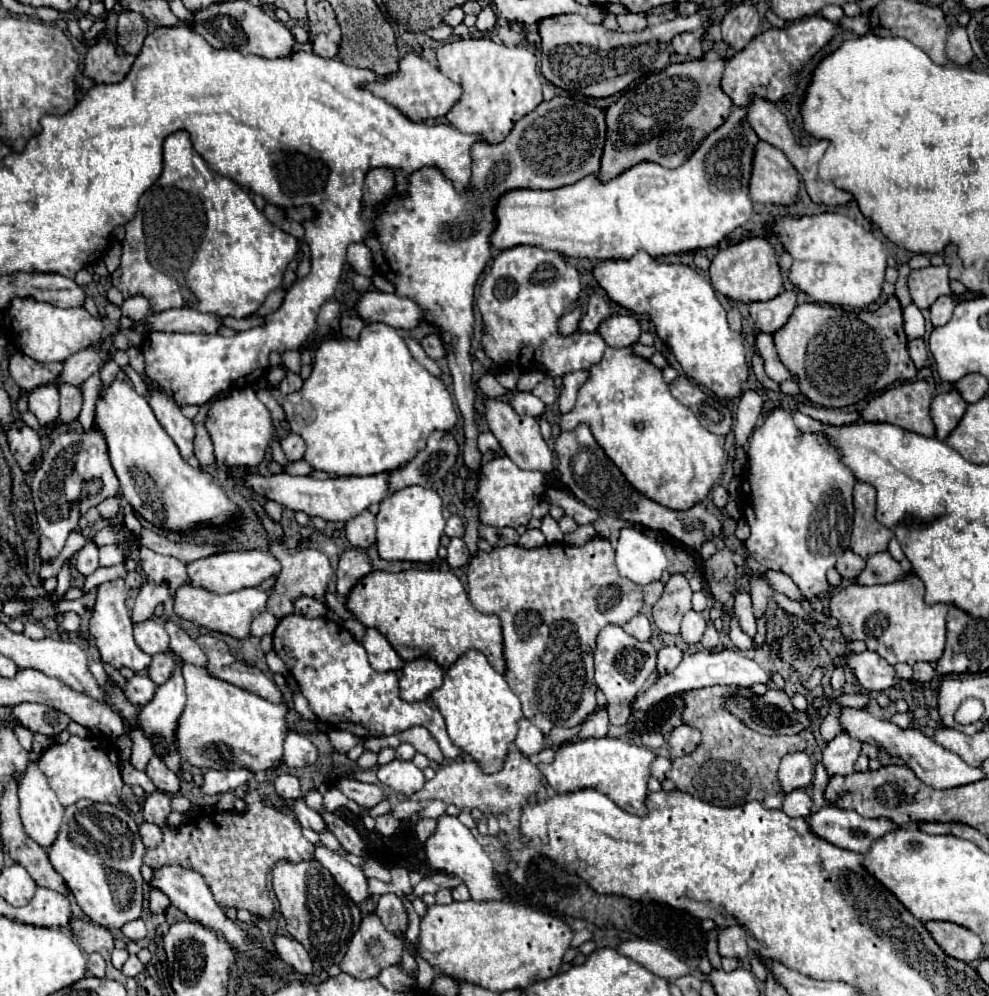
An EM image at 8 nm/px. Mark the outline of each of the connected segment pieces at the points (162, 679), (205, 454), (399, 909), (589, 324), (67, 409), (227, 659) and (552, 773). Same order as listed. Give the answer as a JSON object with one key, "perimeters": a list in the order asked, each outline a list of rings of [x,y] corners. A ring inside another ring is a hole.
{"perimeters":[[[[155,654],[151,666],[147,668],[147,674],[155,684],[165,684],[171,678],[173,670],[175,670],[173,658],[169,658],[165,654]]],[[[203,424],[195,426],[195,458],[199,460],[201,466],[213,466],[215,464],[215,456],[213,456],[213,442],[205,430]]],[[[383,894],[379,898],[379,902],[377,902],[377,916],[381,918],[383,926],[389,932],[395,932],[395,934],[405,934],[405,930],[409,926],[407,910],[405,910],[401,898],[395,896],[395,894]]],[[[591,294],[587,302],[587,312],[579,322],[579,330],[583,332],[597,332],[599,324],[611,316],[607,302],[599,294]]],[[[63,386],[61,388],[61,412],[59,412],[59,424],[69,424],[79,416],[83,404],[83,396],[79,388],[75,386]]],[[[205,634],[205,636],[195,636],[195,642],[201,646],[201,650],[205,650],[207,656],[205,670],[211,676],[229,682],[237,688],[243,688],[251,694],[257,694],[265,700],[283,702],[283,694],[279,692],[275,682],[267,678],[259,668],[249,666],[243,660],[237,660],[221,638]]],[[[587,738],[569,746],[563,746],[551,764],[541,764],[539,770],[547,778],[549,786],[559,792],[575,792],[583,788],[595,788],[597,792],[611,798],[619,808],[629,814],[645,816],[645,798],[649,794],[647,782],[651,778],[651,762],[655,752],[645,746],[635,746],[615,738]]]]}

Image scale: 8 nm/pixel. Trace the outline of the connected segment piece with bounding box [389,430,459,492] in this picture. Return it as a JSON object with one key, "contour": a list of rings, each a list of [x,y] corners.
{"contour":[[[441,430],[433,432],[431,438],[427,440],[427,448],[391,474],[389,478],[391,492],[413,484],[431,486],[433,482],[445,478],[449,470],[455,466],[457,454],[459,446],[449,432]]]}

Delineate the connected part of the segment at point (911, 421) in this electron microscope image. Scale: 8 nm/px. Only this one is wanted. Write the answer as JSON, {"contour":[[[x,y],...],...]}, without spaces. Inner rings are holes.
{"contour":[[[913,380],[885,390],[863,410],[865,422],[891,422],[921,436],[935,436],[929,414],[931,392],[925,380]]]}

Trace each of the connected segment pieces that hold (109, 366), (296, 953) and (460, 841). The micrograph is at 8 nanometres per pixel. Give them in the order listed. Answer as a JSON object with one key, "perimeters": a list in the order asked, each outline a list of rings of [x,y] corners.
{"perimeters":[[[[113,360],[103,366],[103,370],[101,370],[101,392],[115,380],[117,372],[119,372],[119,366],[117,366]]],[[[277,934],[277,936],[273,936],[273,946],[275,946],[277,956],[285,964],[289,964],[295,972],[299,972],[303,976],[313,974],[313,962],[311,962],[311,958],[309,958],[309,954],[307,954],[307,950],[303,948],[301,942],[297,942],[291,936]]],[[[441,814],[437,818],[437,828],[425,842],[425,856],[433,870],[461,876],[463,882],[467,884],[473,900],[501,900],[501,898],[505,898],[505,892],[499,888],[499,884],[495,880],[493,862],[483,852],[481,844],[475,840],[471,830],[465,828],[457,816]]]]}

